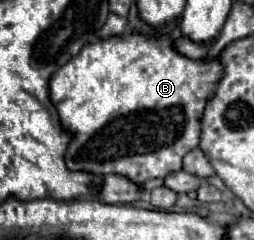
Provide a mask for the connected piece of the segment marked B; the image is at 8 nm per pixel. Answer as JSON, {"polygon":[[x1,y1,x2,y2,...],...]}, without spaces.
{"polygon":[[131,32,131,34,125,34,125,36,111,36,111,38,105,38,105,40,97,40,93,44,87,44,81,50,81,54,77,54,65,66,61,66,61,70,57,70,51,78,51,82,49,82,49,96,51,96,51,102,57,106,57,112,59,112,63,126,69,132,75,132,75,138,71,140,71,144,65,152,65,162,67,162,69,170,87,170,87,172,103,174,103,176,105,174,125,174,127,178,133,178,133,182,137,182,137,184,147,182,151,178,165,178,167,174,181,170,183,168,183,156,189,150,199,146,199,138,201,138,201,118,199,116,203,116,207,102,215,96,223,74,225,74,225,70,223,70,219,56,215,60,205,60,205,58,191,60,191,58,183,56,181,52,177,52,175,42,169,34,159,36,159,38,151,38,151,36,145,36,145,34,139,34,139,32]]}

